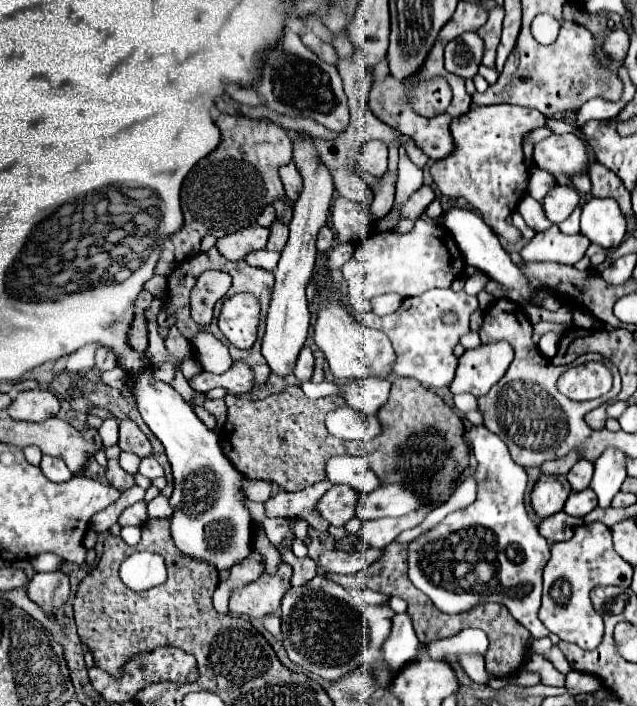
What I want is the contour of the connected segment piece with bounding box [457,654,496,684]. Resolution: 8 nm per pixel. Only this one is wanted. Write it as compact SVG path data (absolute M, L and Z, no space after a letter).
M459 654L457 661L459 665L464 668L464 672L466 672L474 682L486 684L486 682L494 680L496 676L490 676L490 674L486 672L484 658L481 657L484 656L479 654Z

